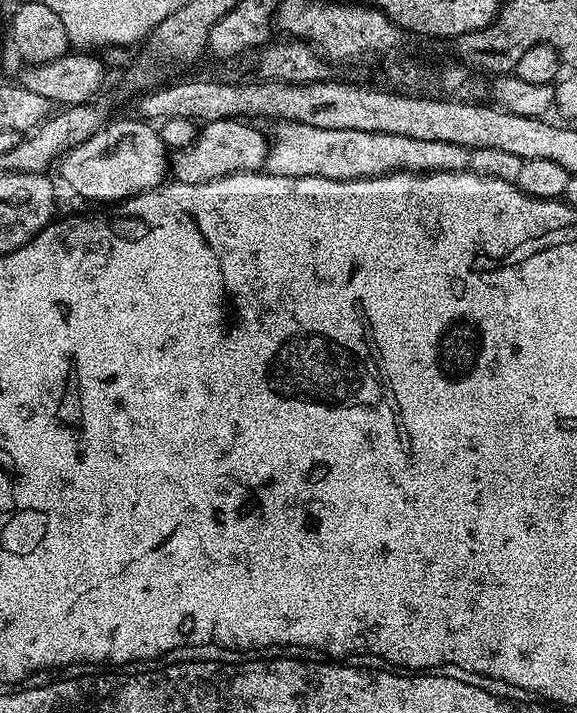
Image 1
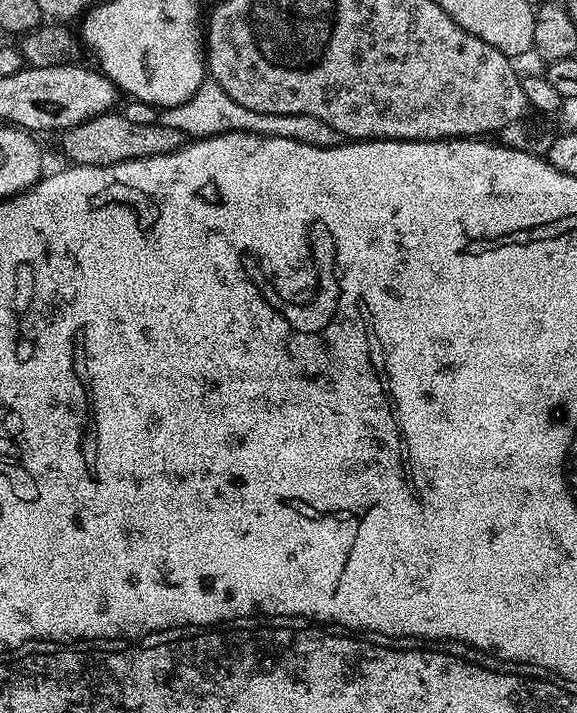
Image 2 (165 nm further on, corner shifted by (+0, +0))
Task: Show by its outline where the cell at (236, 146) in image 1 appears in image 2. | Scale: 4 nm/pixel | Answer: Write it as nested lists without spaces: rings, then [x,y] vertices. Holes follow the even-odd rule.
[[[119,111],[103,112],[78,126],[70,126],[59,133],[60,148],[65,161],[72,164],[117,164],[138,158],[150,158],[158,154],[170,154],[184,147],[186,136],[176,129],[160,124],[142,125],[130,122]]]

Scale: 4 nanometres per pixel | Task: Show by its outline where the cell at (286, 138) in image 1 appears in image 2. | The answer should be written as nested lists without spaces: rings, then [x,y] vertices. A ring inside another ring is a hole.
[[[208,78],[195,91],[194,98],[179,104],[177,107],[161,109],[158,113],[158,124],[176,129],[190,138],[219,136],[226,132],[252,132],[256,135],[280,136],[304,141],[310,145],[331,147],[339,141],[339,133],[327,126],[321,119],[310,115],[262,115],[258,111],[246,109],[232,98],[216,80]]]

